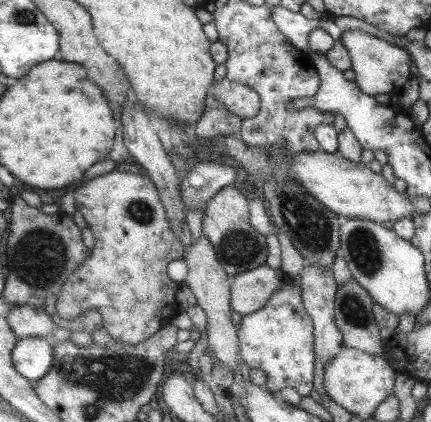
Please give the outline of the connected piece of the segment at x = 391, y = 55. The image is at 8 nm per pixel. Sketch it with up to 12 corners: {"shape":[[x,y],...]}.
{"shape":[[344,31],[354,83],[370,97],[411,76],[407,52],[364,31]]}

